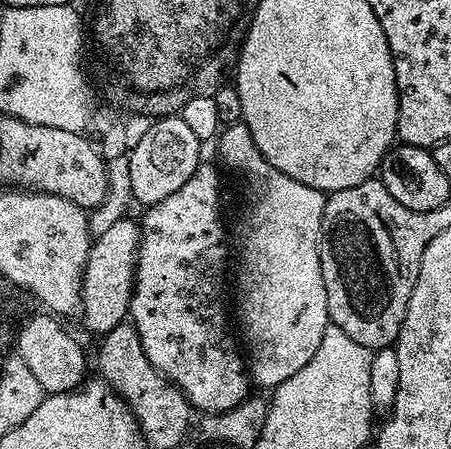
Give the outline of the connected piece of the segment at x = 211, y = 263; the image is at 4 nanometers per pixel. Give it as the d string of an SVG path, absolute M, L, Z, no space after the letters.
M207 163L200 164L199 170L189 179L189 183L185 183L185 187L179 188L177 191L173 191L173 195L169 195L169 199L161 199L161 203L157 203L156 205L150 206L146 210L147 213L143 217L143 221L141 220L141 236L139 238L139 252L135 258L135 289L131 292L131 308L129 310L129 321L130 324L134 325L135 330L137 331L137 335L141 339L141 347L145 351L145 355L149 359L149 363L153 363L153 367L159 372L160 375L167 378L169 381L174 381L175 386L182 391L182 393L187 396L187 402L190 403L192 410L198 411L200 409L200 414L203 415L214 415L217 413L224 413L225 411L229 411L233 407L237 407L243 401L246 401L249 394L252 392L253 389L253 382L249 376L249 369L248 366L245 364L245 357L242 352L241 354L235 350L235 341L231 338L231 329L227 326L227 305L223 302L223 276L227 273L227 249L229 253L229 245L223 242L223 221L219 218L219 173L220 170L216 168L214 169L213 166L207 165Z

